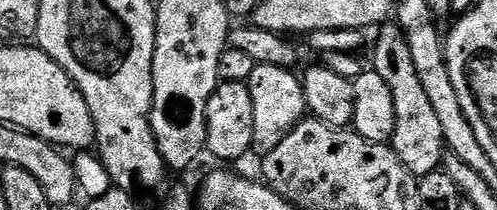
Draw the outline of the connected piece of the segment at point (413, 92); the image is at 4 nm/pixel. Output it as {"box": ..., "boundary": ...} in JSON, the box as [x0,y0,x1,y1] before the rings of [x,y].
{"box":[371,26,446,176],"boundary":[[[398,26],[388,27],[381,27],[375,33],[376,49],[372,52],[371,67],[382,74],[386,86],[390,86],[390,98],[394,98],[394,138],[390,147],[412,176],[429,176],[443,165],[446,155],[442,125],[438,114],[434,114],[434,106],[430,106],[430,98],[426,98],[426,90],[418,79],[418,70],[414,70],[410,46],[406,46],[402,30]]]}

